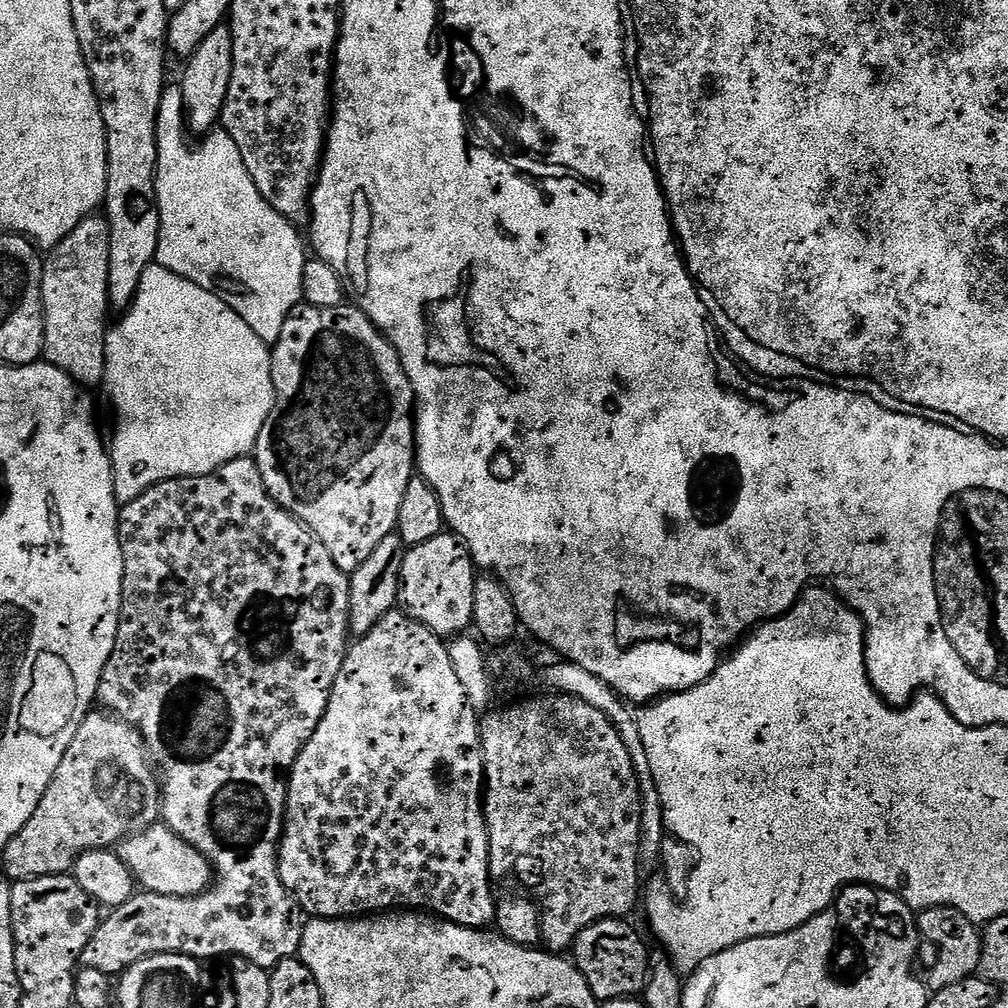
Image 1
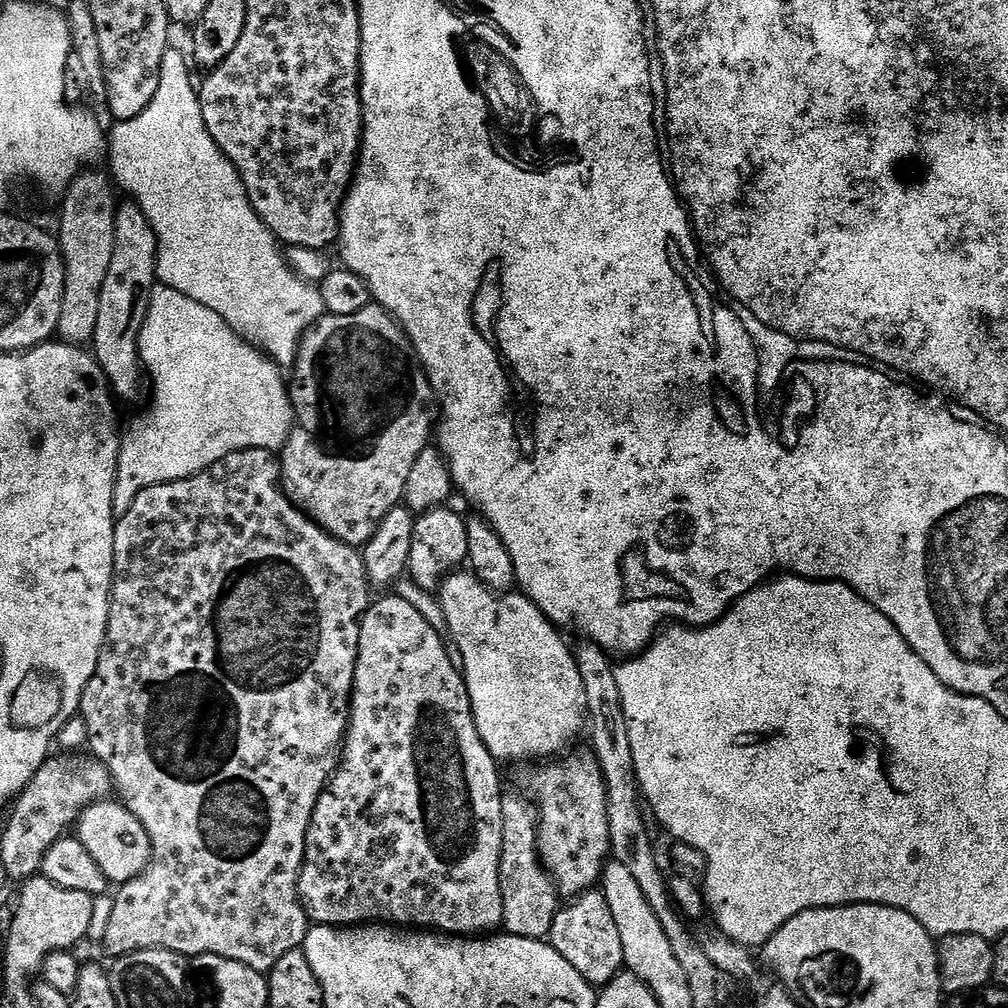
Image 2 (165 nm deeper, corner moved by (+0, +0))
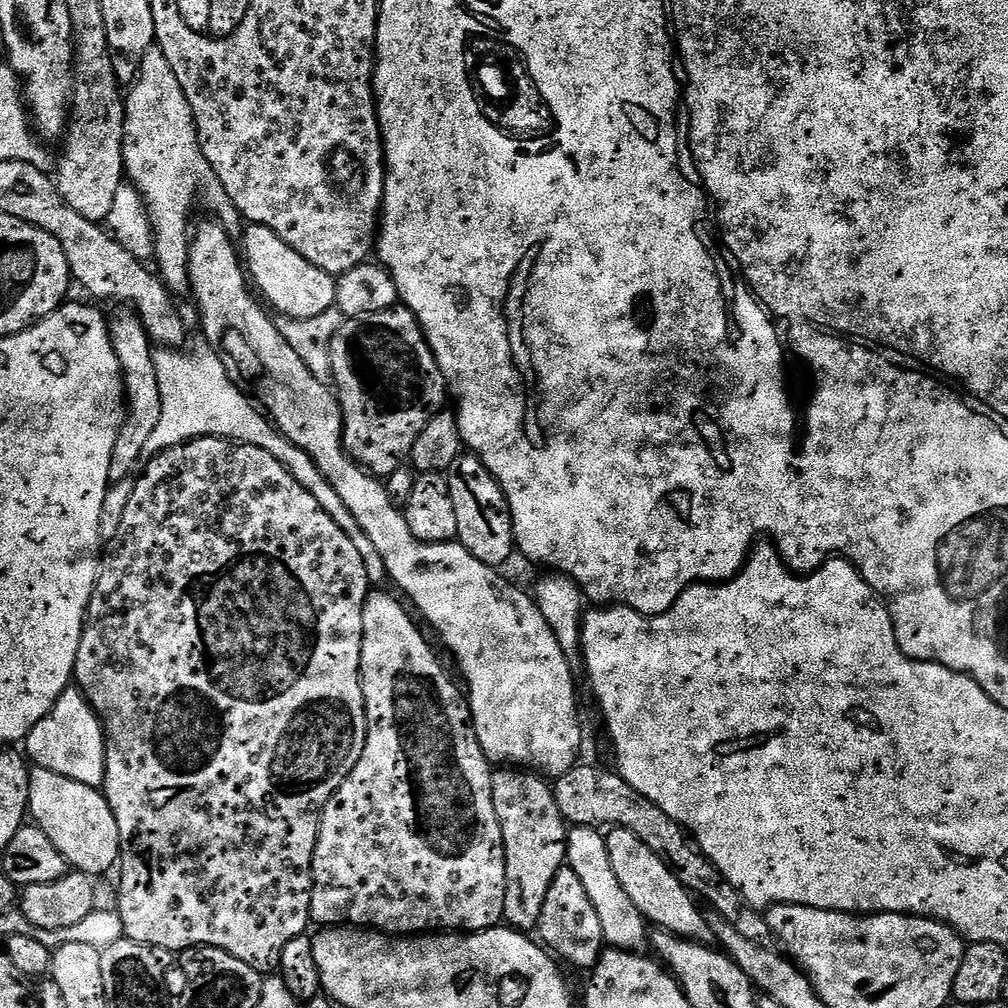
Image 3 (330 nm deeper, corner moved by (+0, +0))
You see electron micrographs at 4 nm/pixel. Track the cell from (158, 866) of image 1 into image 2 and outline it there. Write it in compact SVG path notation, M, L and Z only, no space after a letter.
M105 798L97 804L89 804L78 817L78 838L94 862L102 866L102 874L116 886L130 882L148 864L152 853L152 843L146 834L146 826L130 814L130 810L112 798Z

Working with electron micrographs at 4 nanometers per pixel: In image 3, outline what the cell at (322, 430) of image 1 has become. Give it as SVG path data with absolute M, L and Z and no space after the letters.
M397 306L395 308L387 308L386 310L378 310L378 314L362 314L361 316L345 319L344 325L337 330L336 337L332 340L331 348L328 349L328 359L330 361L330 369L332 368L332 376L336 379L334 388L339 395L340 409L344 415L344 446L348 455L361 468L368 469L377 478L392 476L411 457L412 447L418 442L418 436L422 434L422 430L426 430L426 426L439 412L445 411L446 404L444 404L444 399L447 401L450 396L448 386L444 382L442 370L426 342L424 331L420 328L418 318L409 308Z

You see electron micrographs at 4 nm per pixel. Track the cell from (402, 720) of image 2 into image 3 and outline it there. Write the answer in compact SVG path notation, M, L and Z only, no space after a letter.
M384 590L369 591L366 606L362 610L362 654L360 655L360 681L368 715L368 737L366 750L358 758L358 766L350 770L346 782L326 802L320 814L320 833L314 850L312 863L312 897L310 914L320 926L355 926L387 932L393 936L413 934L467 934L485 932L503 921L506 902L506 858L502 830L498 814L494 814L492 797L493 765L484 756L475 730L472 729L472 709L465 693L456 689L454 681L448 677L448 668L438 662L433 645L428 645L426 637L420 633L421 625L412 621L413 613L403 608L394 597Z

